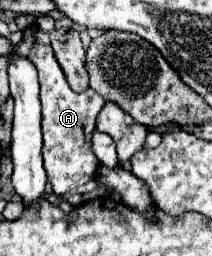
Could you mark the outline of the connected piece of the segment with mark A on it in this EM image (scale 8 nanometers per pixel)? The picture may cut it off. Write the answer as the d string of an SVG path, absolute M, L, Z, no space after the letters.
M36 42L28 60L36 66L40 76L40 102L42 102L42 134L44 134L44 168L48 174L48 182L54 188L56 196L64 196L66 192L86 184L98 172L100 160L94 156L90 146L90 134L96 126L96 116L104 106L104 98L96 94L92 88L84 92L74 92L64 78L60 64L54 58L50 46Z

